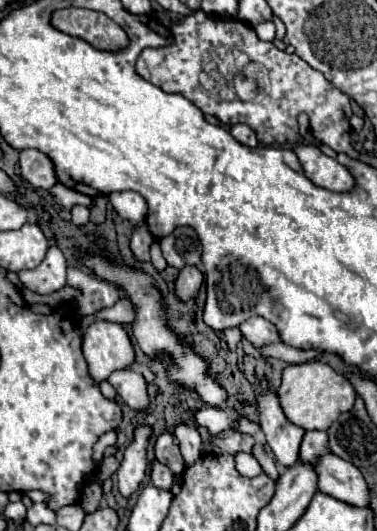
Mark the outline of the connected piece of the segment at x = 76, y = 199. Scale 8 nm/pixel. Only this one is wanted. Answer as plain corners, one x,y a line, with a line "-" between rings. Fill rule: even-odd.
56,183
54,187
50,187
48,193
50,193
52,199
54,199
62,209
66,209
66,211
70,211
74,205
84,205
84,207
88,207
88,209
94,207
94,199
92,199
92,197
88,197
88,195
84,195
84,193
78,193
78,191
74,191
74,189
68,189
68,187
60,185
60,183

